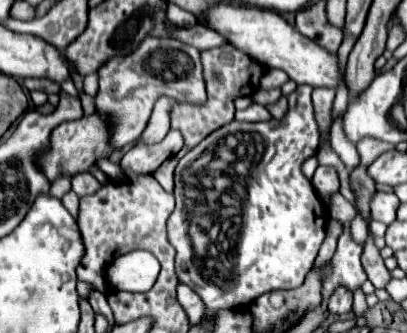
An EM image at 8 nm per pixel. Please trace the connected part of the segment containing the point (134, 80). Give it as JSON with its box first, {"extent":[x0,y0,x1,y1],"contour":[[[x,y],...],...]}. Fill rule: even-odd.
{"extent":[96,38,206,148],"contour":[[[144,38],[140,46],[128,56],[108,58],[100,66],[100,90],[96,94],[96,110],[110,116],[112,122],[112,144],[122,148],[134,142],[148,124],[150,112],[158,96],[166,94],[188,104],[204,104],[206,88],[200,70],[200,50],[184,46],[176,40]]]}

